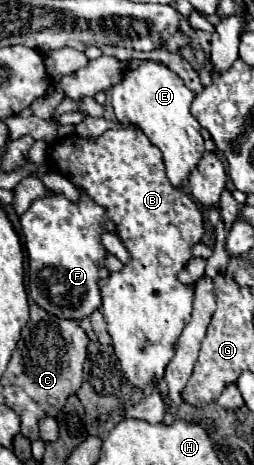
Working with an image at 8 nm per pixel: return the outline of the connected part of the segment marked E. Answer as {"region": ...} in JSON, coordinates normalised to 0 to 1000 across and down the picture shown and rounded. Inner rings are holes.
{"region":[[[504,127],[480,170],[441,183],[433,217],[472,265],[535,265],[567,290],[638,325],[654,351],[654,376],[685,402],[709,402],[748,368],[787,346],[803,320],[803,299],[787,290],[787,265],[748,243],[764,200],[724,183],[724,174],[654,140],[614,131]]]}

